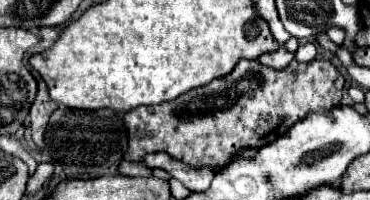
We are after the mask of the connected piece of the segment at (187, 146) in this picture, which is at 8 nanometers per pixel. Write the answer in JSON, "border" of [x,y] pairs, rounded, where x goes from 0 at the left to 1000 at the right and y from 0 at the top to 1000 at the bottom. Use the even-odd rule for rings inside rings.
{"border":[[[649,300],[605,390],[519,440],[476,500],[427,530],[373,530],[341,560],[330,600],[335,630],[351,630],[351,750],[335,770],[335,800],[373,810],[405,760],[449,760],[524,840],[573,830],[578,850],[600,850],[649,750],[708,740],[762,680],[832,560],[876,560],[919,520],[924,440],[930,380],[886,300],[789,300],[768,350],[708,330],[697,300]]]}

